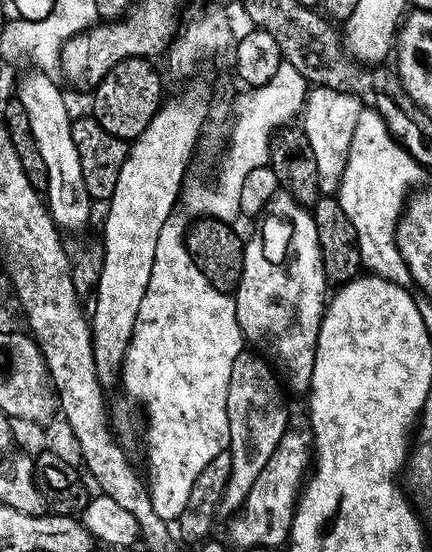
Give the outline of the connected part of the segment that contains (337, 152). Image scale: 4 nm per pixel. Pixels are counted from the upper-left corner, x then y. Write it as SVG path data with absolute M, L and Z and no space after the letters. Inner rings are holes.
M313 87L305 98L302 127L306 138L310 138L310 150L314 150L314 158L318 162L321 193L332 194L337 191L361 109L361 102L354 94L340 93L329 88Z

